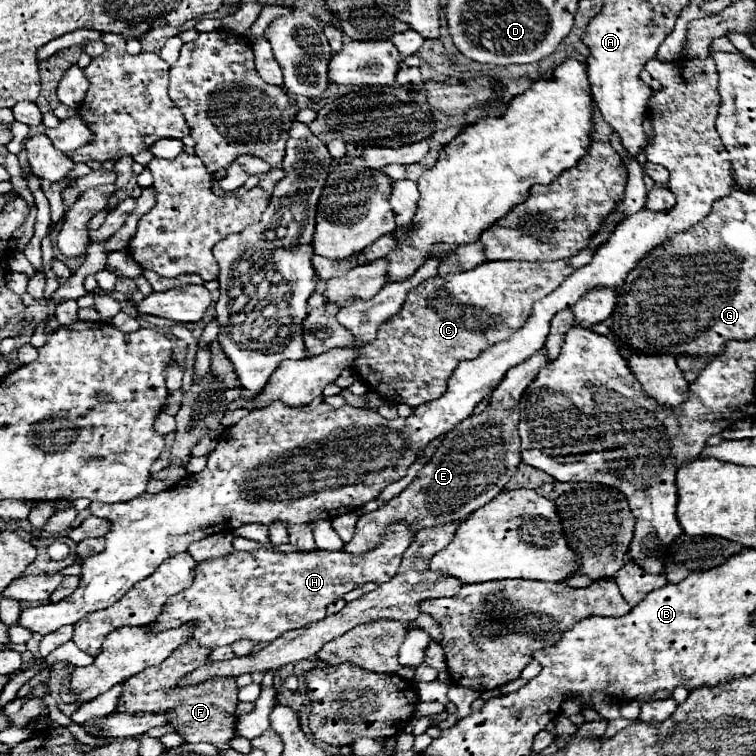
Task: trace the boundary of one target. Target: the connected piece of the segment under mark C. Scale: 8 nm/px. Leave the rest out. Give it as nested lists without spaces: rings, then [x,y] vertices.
[[[583,249],[579,255],[559,261],[487,261],[471,271],[447,277],[429,277],[407,293],[401,311],[379,327],[377,337],[369,345],[357,349],[353,369],[371,391],[379,393],[391,405],[405,403],[409,407],[419,407],[427,401],[439,399],[445,393],[449,375],[455,371],[461,359],[475,359],[489,345],[499,343],[513,331],[521,329],[531,313],[533,303],[555,291],[575,269],[585,267],[591,257],[591,249]]]

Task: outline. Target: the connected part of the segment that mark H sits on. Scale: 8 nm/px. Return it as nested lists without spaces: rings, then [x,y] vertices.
[[[393,523],[389,525],[383,543],[363,555],[349,555],[347,551],[311,551],[311,553],[283,553],[283,551],[275,551],[271,541],[269,541],[269,533],[265,525],[245,525],[235,529],[237,535],[255,539],[257,543],[261,543],[261,549],[255,551],[233,551],[227,557],[221,559],[207,559],[197,563],[195,567],[195,581],[189,589],[173,595],[173,599],[169,599],[169,603],[165,603],[161,615],[147,625],[147,629],[151,633],[161,633],[173,627],[181,627],[183,623],[191,623],[193,625],[193,637],[209,649],[221,647],[221,645],[231,645],[239,639],[253,639],[259,643],[271,643],[273,639],[277,639],[279,635],[283,635],[285,631],[291,629],[299,629],[305,627],[309,623],[321,621],[327,611],[325,607],[337,599],[343,597],[347,591],[361,587],[365,583],[387,583],[399,569],[401,557],[405,553],[405,549],[413,543],[415,535],[409,531],[407,523]]]

